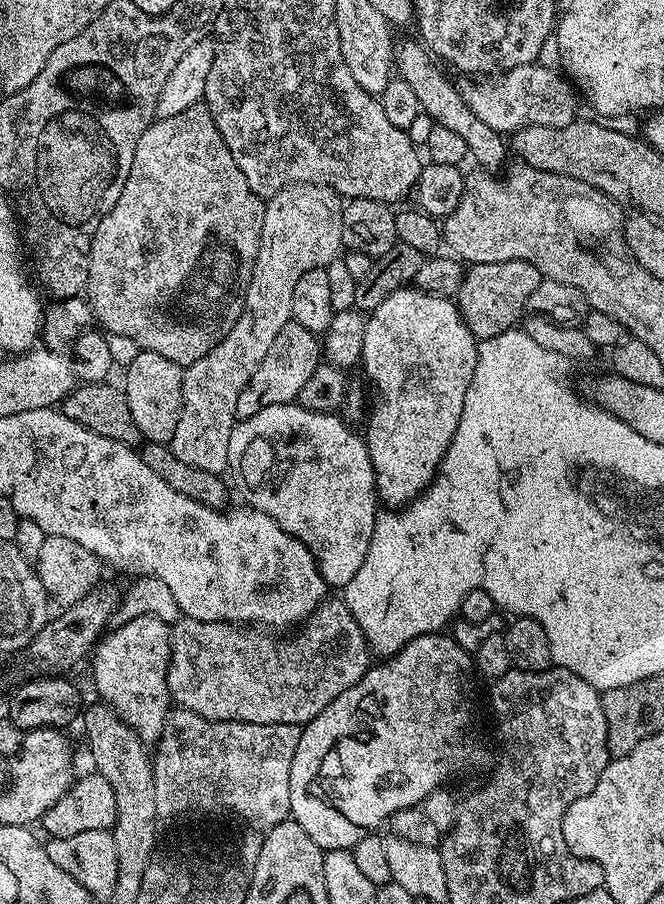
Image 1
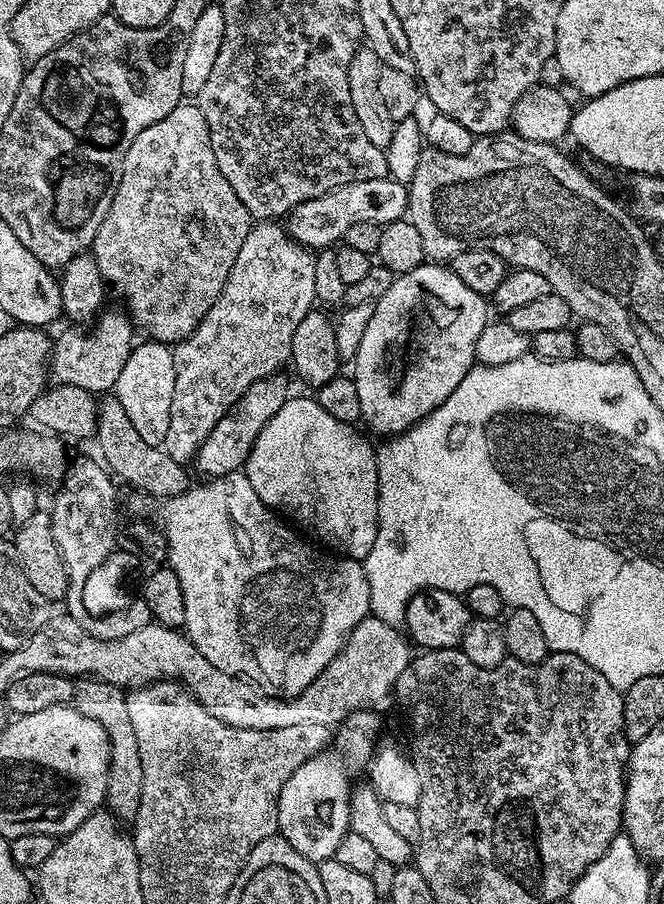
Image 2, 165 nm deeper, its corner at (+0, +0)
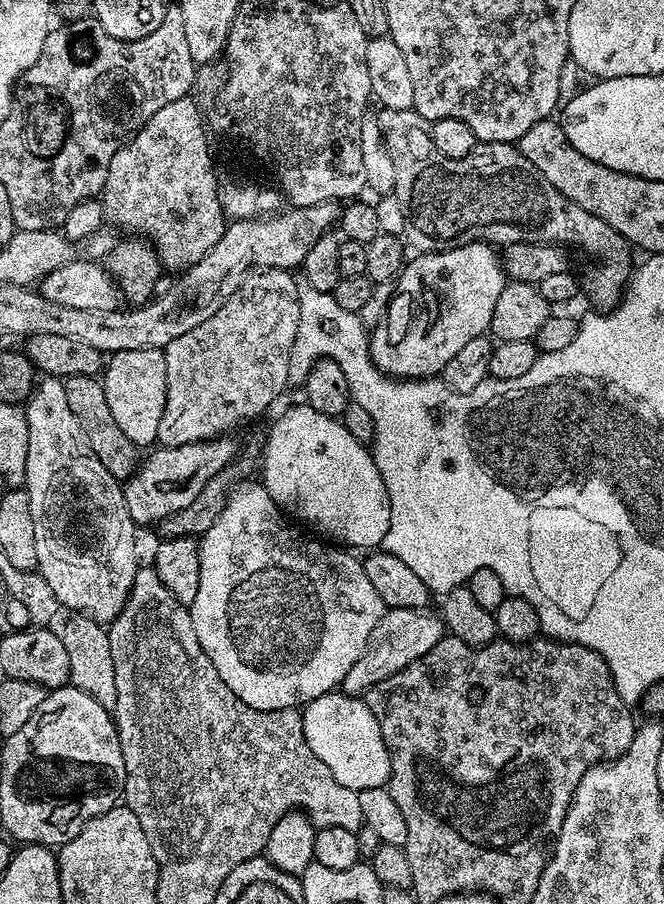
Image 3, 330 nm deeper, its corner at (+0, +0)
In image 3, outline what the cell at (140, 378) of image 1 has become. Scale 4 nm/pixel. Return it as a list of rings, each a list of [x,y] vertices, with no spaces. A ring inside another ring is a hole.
[[[147,348],[111,353],[102,372],[102,383],[110,415],[114,417],[114,422],[118,422],[118,430],[122,430],[122,434],[126,434],[126,438],[130,438],[137,449],[144,450],[155,445],[162,410],[166,410],[166,358],[163,351]]]

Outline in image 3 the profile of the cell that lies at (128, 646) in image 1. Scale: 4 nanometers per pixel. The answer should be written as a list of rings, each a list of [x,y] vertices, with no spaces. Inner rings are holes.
[[[44,376],[35,381],[24,408],[30,426],[30,451],[26,454],[24,488],[30,498],[30,518],[34,518],[34,546],[38,550],[36,563],[40,577],[54,590],[57,605],[69,608],[72,614],[89,616],[91,620],[110,622],[124,608],[126,598],[134,586],[136,561],[136,532],[138,525],[126,510],[126,498],[121,481],[116,480],[98,457],[90,450],[78,418],[66,402],[63,379]]]

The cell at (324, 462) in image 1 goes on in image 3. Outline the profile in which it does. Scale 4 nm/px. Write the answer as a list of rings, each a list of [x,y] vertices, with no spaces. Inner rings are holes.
[[[299,402],[293,408],[288,408],[276,421],[272,424],[272,429],[265,435],[262,440],[262,483],[264,489],[270,494],[270,498],[280,511],[287,514],[293,521],[299,522],[301,525],[312,524],[311,531],[317,537],[323,538],[325,541],[331,542],[336,546],[343,546],[348,550],[360,550],[356,548],[368,548],[364,550],[376,550],[381,547],[386,538],[386,530],[390,530],[390,498],[386,490],[386,482],[382,482],[382,474],[378,474],[378,466],[374,462],[371,451],[363,444],[358,442],[358,438],[354,438],[354,434],[350,434],[350,430],[346,430],[346,426],[337,417],[327,416],[326,414],[318,414],[318,410],[314,410],[306,402]]]

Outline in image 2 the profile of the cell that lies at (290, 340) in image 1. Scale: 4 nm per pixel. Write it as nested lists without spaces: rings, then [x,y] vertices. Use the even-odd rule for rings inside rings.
[[[273,374],[251,384],[232,407],[232,411],[221,418],[214,430],[210,430],[206,442],[202,442],[194,457],[194,465],[201,472],[201,477],[225,476],[243,469],[258,434],[262,434],[262,426],[266,426],[266,422],[270,422],[270,418],[274,418],[274,414],[278,414],[278,410],[282,410],[282,406],[290,398],[288,384],[282,377],[283,375]]]

